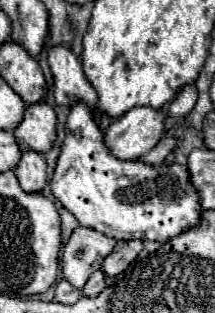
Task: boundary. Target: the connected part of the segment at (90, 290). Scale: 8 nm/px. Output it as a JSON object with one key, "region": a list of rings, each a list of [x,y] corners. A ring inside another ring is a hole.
{"region":[[[98,269],[98,271],[94,271],[90,275],[90,279],[86,281],[86,285],[82,287],[82,295],[84,297],[96,297],[98,293],[102,293],[104,287],[106,287],[106,275],[104,275],[102,269]]]}

